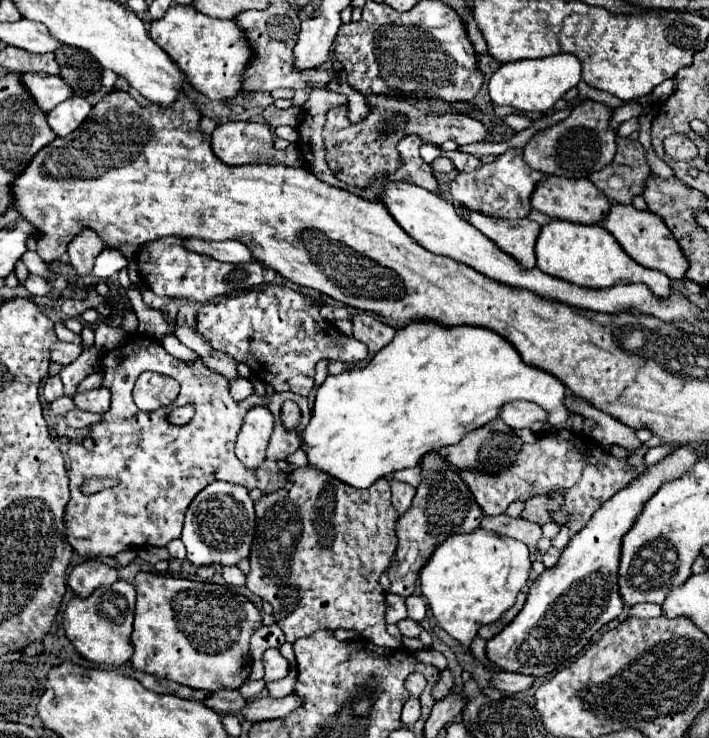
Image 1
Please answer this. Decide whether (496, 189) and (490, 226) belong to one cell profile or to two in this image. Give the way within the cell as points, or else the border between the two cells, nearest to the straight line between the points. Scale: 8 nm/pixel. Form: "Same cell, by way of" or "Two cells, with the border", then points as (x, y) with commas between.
Two cells, with the border (470, 211), (480, 212), (483, 213), (483, 216), (497, 217), (503, 220), (518, 220), (528, 216)

